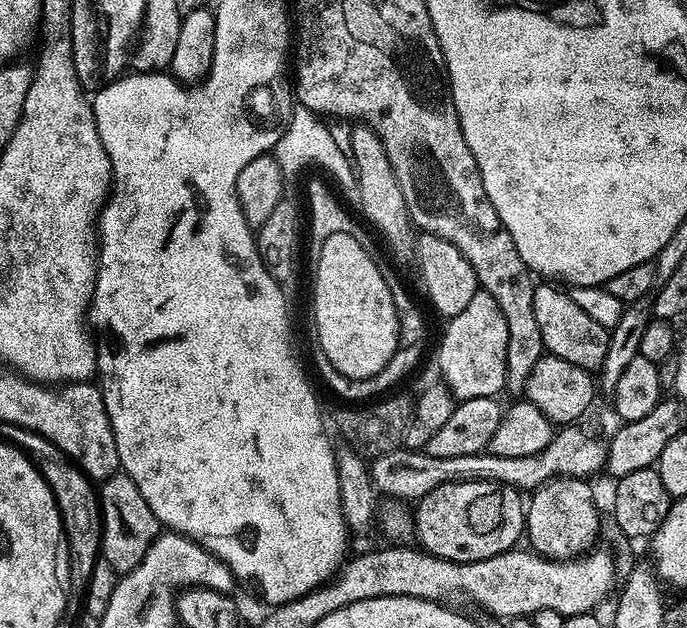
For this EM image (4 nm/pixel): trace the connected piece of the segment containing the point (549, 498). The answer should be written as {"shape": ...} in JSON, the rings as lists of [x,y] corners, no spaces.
{"shape":[[[557,476],[547,480],[540,488],[531,493],[526,500],[526,540],[529,540],[531,551],[549,560],[570,560],[581,556],[593,547],[596,535],[600,532],[600,512],[596,509],[596,496],[587,479],[575,476]]]}

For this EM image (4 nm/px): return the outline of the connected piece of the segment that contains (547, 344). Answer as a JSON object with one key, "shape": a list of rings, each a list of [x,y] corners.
{"shape":[[[548,282],[540,283],[537,283],[534,287],[534,318],[538,322],[538,331],[542,334],[545,353],[549,356],[566,358],[566,362],[574,362],[574,366],[582,366],[586,371],[595,373],[600,369],[602,362],[606,358],[609,329],[598,326],[598,322],[594,322],[594,318],[589,318],[589,316],[573,302],[571,295],[569,295],[567,291],[559,292],[558,289],[551,288],[551,286],[548,285],[551,283]]]}

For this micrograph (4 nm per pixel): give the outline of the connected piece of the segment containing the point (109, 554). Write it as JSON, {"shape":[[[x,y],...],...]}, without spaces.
{"shape":[[[117,474],[103,481],[98,488],[100,515],[103,519],[103,536],[101,538],[102,558],[110,562],[117,574],[134,570],[138,562],[150,550],[150,546],[161,535],[162,525],[154,518],[154,510],[146,506],[146,498],[138,491],[138,486],[129,476]]]}

